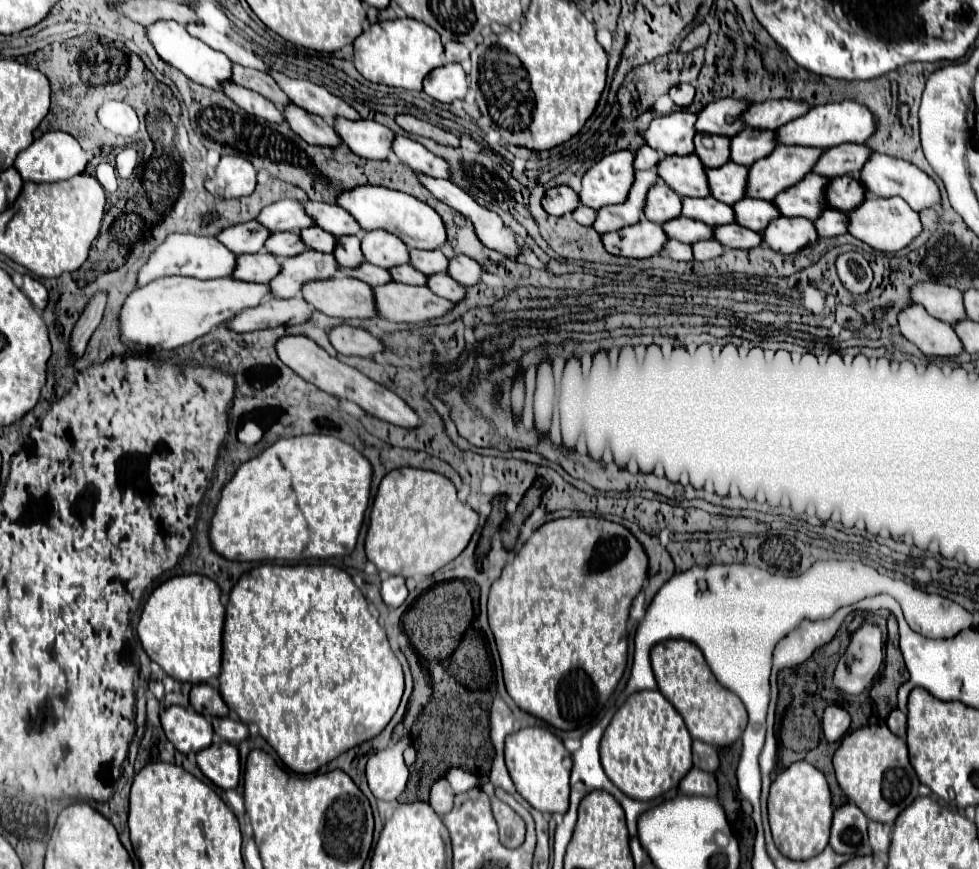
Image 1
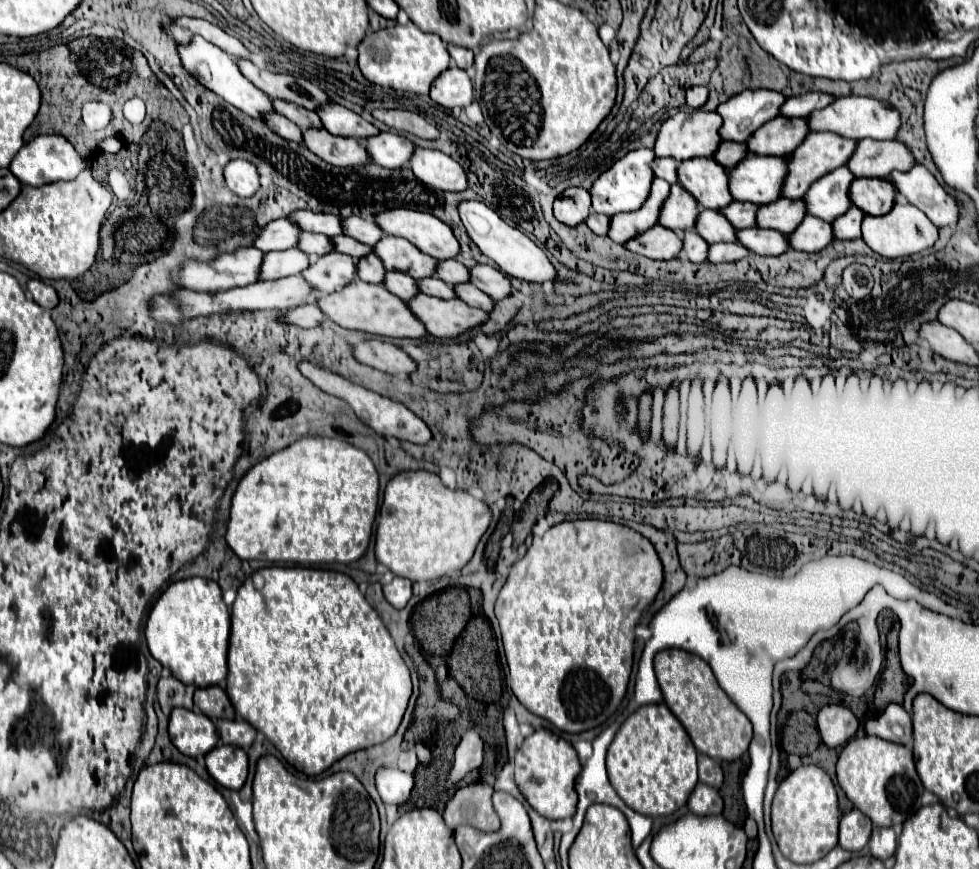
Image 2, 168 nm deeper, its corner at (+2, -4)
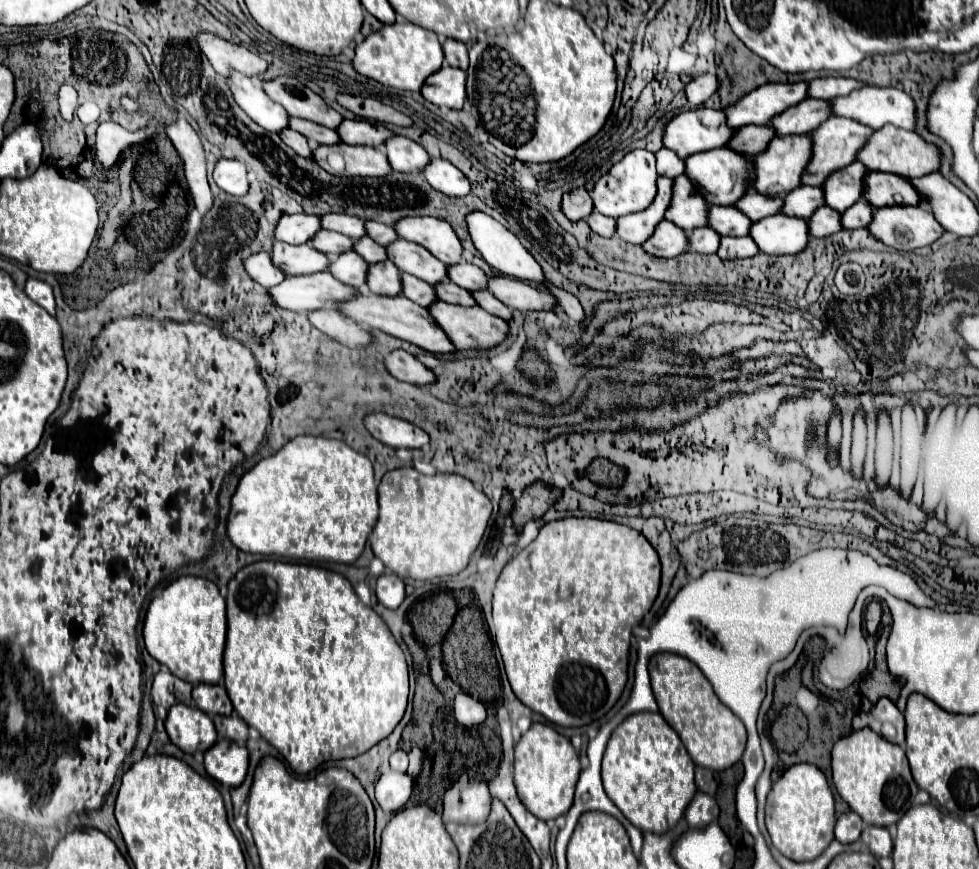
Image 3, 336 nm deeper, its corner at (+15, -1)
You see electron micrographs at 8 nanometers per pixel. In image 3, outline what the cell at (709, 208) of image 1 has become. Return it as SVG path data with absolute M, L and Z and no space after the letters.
M749 192L749 196L743 196L735 206L741 208L753 222L757 222L757 220L763 220L767 216L781 212L783 198L765 196L765 194L759 194L759 192Z

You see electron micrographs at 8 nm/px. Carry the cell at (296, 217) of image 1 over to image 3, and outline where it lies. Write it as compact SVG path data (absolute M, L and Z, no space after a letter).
M329 214L329 216L323 216L321 218L321 224L327 230L335 230L335 232L341 232L341 234L347 234L347 236L353 236L353 238L367 236L365 220L361 220L357 216L349 216L349 214Z

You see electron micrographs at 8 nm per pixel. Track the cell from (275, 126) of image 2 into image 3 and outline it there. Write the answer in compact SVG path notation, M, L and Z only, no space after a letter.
M285 130L285 132L281 134L281 140L283 140L289 148L293 148L299 156L303 156L303 158L313 158L313 150L311 150L311 146L309 146L309 142L307 142L307 138L305 138L303 134L299 134L299 132L295 132L295 130Z

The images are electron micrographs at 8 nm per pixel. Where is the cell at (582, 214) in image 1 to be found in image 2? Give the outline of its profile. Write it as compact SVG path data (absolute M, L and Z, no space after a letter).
M590 213L590 217L586 219L586 225L596 233L596 235L606 235L606 227L608 227L608 217L606 215L598 215L598 213Z

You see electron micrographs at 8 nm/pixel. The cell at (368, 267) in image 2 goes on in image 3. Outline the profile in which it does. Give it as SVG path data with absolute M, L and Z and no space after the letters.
M393 262L369 266L367 286L377 296L399 296L401 294L401 272Z

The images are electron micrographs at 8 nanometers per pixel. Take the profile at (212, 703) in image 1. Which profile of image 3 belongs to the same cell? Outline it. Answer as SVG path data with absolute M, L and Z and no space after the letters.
M199 684L199 686L195 686L193 700L207 714L229 716L233 712L233 704L227 696L227 690L221 684Z

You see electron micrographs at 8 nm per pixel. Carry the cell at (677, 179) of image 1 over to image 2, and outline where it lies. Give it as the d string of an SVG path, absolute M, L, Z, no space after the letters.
M710 157L678 163L678 183L706 209L720 209L732 201L728 191L728 171Z

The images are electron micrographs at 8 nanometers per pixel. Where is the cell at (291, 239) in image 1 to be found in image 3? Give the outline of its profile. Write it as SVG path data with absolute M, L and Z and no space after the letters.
M321 230L315 240L311 242L317 250L325 252L329 258L337 258L341 252L349 252L353 250L355 246L355 240L345 236L345 234L339 234L339 232L333 232L333 230Z

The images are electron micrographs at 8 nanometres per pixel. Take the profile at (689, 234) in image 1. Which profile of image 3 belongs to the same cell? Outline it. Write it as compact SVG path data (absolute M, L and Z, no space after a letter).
M711 206L709 226L717 228L721 236L747 236L753 222L735 206Z

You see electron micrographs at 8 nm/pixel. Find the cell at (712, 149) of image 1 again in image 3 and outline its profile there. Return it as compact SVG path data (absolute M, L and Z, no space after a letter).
M751 124L751 126L739 128L737 136L733 136L733 140L727 146L737 150L737 152L745 152L747 156L757 156L757 154L765 152L765 148L769 146L769 142L773 138L775 138L775 128L773 126Z

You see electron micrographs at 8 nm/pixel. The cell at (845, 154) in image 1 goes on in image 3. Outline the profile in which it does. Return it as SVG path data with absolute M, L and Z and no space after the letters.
M885 126L869 138L869 144L865 144L865 148L859 152L857 160L861 160L871 170L893 172L893 174L899 174L905 178L921 178L931 172L939 172L941 150L935 144L925 142L917 132Z

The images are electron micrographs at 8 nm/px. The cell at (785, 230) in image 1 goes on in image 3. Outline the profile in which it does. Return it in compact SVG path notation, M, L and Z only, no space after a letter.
M825 206L821 210L815 212L813 218L809 218L809 232L813 232L813 236L821 238L821 236L831 236L835 232L839 232L841 226L841 212Z

